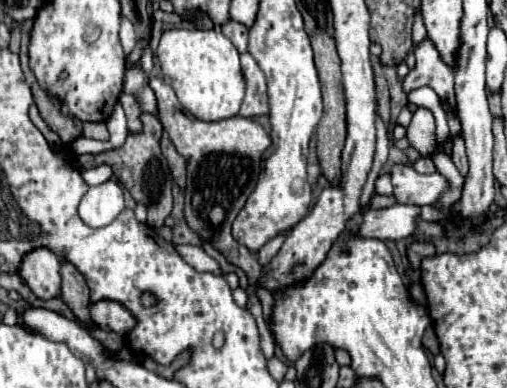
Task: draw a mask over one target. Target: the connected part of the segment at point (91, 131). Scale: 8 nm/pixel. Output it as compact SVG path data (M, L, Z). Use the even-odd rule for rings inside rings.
M100 121L100 123L84 123L84 137L92 137L92 139L98 139L98 141L108 141L108 129L106 125Z

